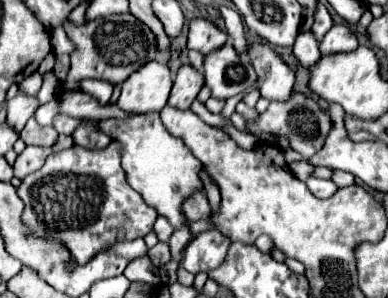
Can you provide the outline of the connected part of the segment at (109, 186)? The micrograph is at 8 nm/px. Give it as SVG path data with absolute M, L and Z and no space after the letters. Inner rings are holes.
M118 142L98 152L72 146L50 154L46 164L26 176L16 192L24 202L22 222L26 228L30 228L34 236L46 236L46 240L66 244L76 264L88 264L102 248L110 248L110 244L118 244L118 240L144 238L158 216L126 182Z

